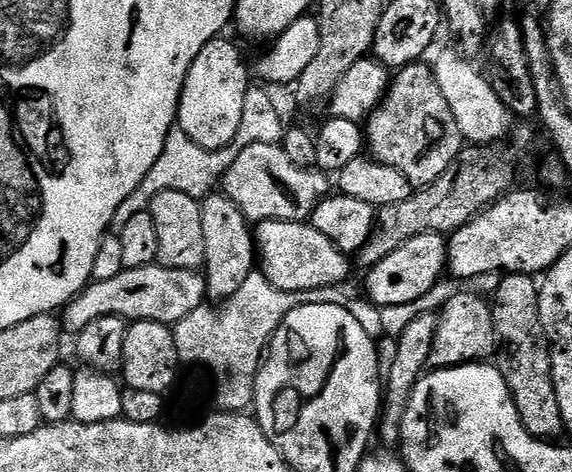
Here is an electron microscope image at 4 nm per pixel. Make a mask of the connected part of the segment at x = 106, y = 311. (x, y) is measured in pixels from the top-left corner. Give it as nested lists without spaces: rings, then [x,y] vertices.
[[[162,264],[126,268],[107,282],[93,280],[73,301],[64,305],[63,324],[70,333],[82,332],[100,316],[120,316],[126,322],[150,320],[168,326],[179,323],[191,310],[206,303],[205,278],[200,271],[175,270]]]

